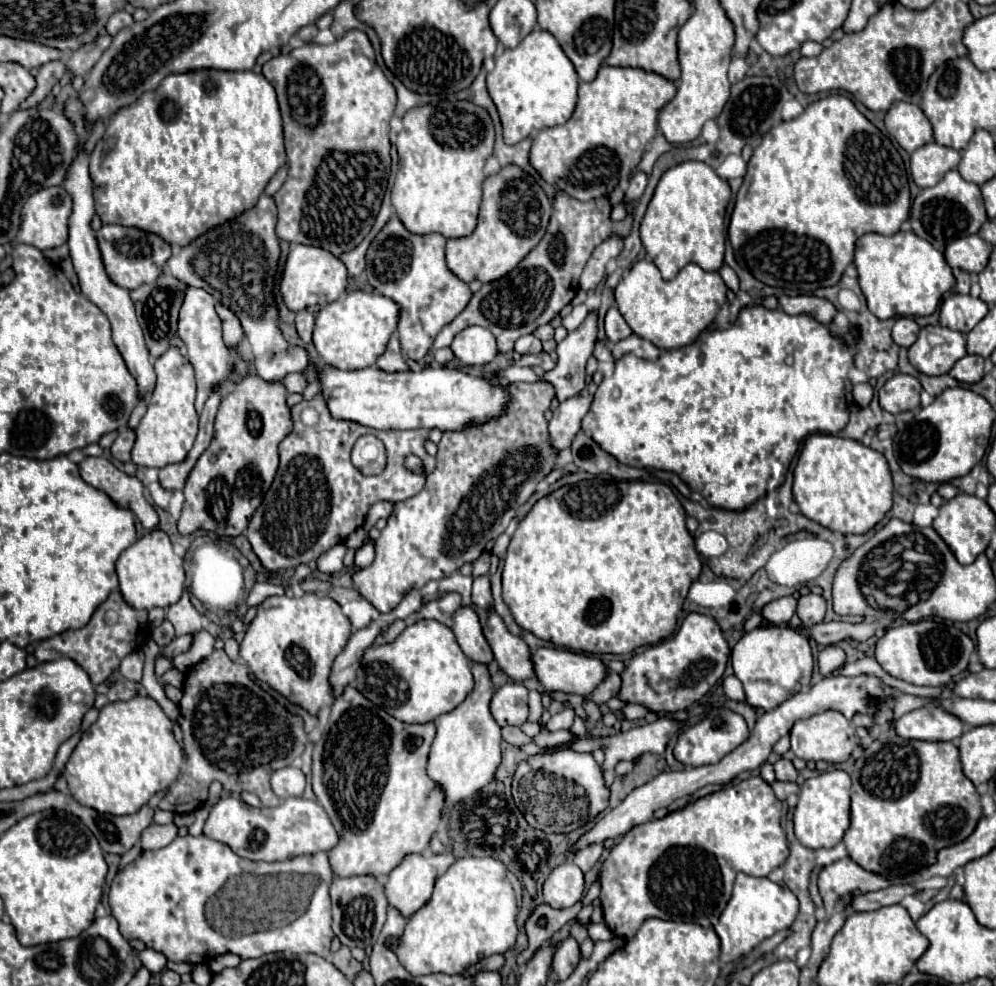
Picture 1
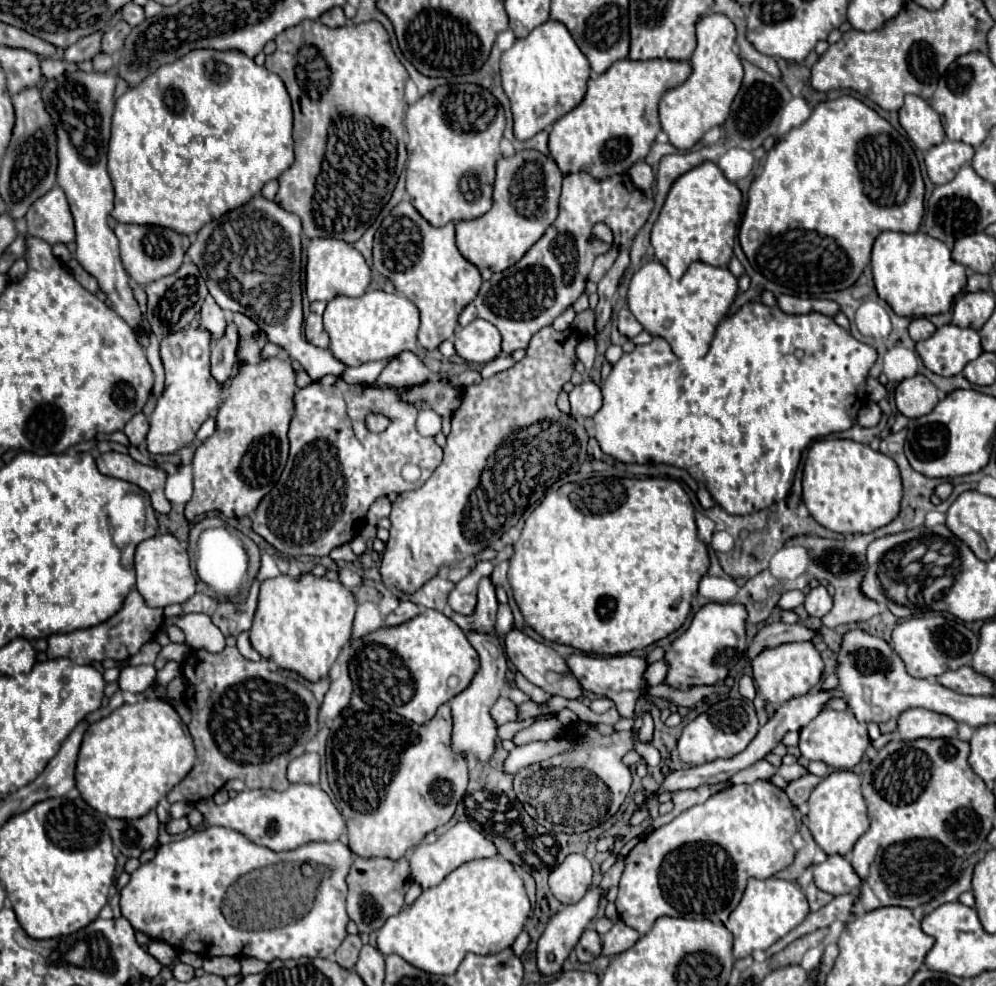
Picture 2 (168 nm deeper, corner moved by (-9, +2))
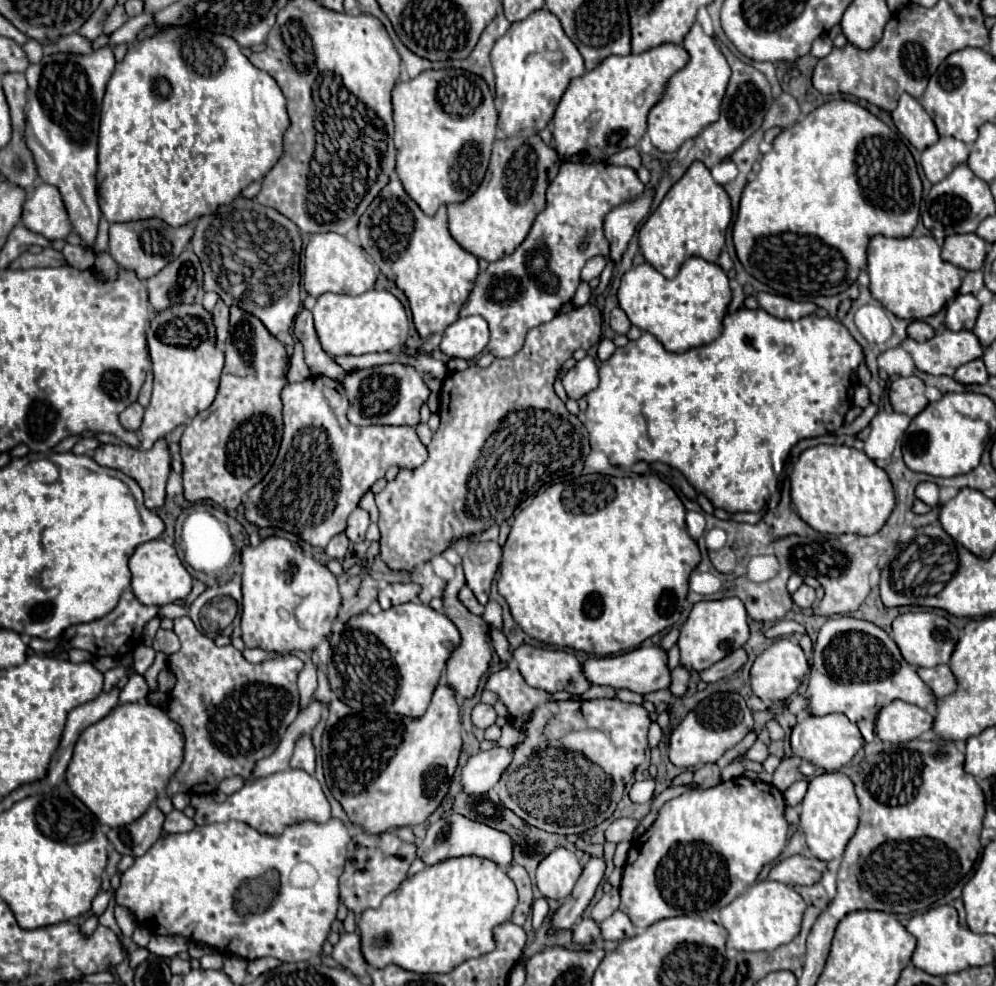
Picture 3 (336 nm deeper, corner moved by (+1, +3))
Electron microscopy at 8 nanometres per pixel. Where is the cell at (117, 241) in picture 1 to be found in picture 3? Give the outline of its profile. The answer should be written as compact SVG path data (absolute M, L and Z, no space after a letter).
M159 218L111 224L109 226L109 254L119 266L131 268L137 272L141 280L147 280L155 276L157 272L161 272L161 268L165 268L169 262L173 262L183 252L183 248L189 244L191 238L193 238L193 224L173 228Z

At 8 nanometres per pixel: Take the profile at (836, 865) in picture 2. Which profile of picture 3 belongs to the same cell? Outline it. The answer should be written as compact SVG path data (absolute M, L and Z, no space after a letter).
M791 856L791 858L775 864L767 878L789 884L789 886L797 886L797 884L811 886L811 884L819 882L823 870L825 870L825 862L821 862L817 858L807 860L803 856Z

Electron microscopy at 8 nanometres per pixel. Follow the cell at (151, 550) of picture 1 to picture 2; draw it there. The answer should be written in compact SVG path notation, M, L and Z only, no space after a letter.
M165 533L145 539L137 545L135 551L135 571L137 571L137 591L149 607L167 607L173 603L185 603L195 593L195 577L191 571L189 555L181 543Z

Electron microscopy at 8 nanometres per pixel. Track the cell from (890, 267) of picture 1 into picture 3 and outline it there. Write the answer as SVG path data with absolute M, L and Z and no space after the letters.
M875 236L869 242L867 250L867 272L871 278L869 290L873 298L877 298L889 312L893 312L897 318L905 320L923 320L927 316L937 314L939 310L945 308L953 296L957 296L957 290L961 286L961 270L941 258L941 248L935 242L933 236L921 236L921 238L887 238L887 236Z

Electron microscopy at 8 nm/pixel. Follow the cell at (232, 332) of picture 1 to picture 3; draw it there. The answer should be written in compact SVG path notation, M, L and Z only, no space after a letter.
M233 306L231 330L229 338L225 340L225 366L217 398L207 412L199 414L201 420L193 420L185 426L179 442L183 458L183 488L189 502L213 500L225 510L235 510L243 502L243 496L269 472L283 436L281 390L287 384L287 370L289 356L285 352L285 344L281 344L277 336L273 336L261 324L261 320L257 320L257 316L249 316L249 312Z

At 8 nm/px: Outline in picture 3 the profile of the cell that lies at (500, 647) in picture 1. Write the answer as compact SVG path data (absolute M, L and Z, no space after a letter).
M519 646L513 652L513 658L517 660L525 682L533 688L547 692L567 690L575 696L581 696L591 688L589 680L585 680L585 674L581 672L581 660L575 654L563 650Z

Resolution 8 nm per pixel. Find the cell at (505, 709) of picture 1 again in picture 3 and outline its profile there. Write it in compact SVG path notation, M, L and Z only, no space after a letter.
M477 704L477 706L473 708L473 712L471 712L471 722L473 722L473 726L477 726L477 728L481 728L481 730L489 728L489 726L495 722L495 718L497 718L497 714L495 714L493 706L489 706L489 704Z

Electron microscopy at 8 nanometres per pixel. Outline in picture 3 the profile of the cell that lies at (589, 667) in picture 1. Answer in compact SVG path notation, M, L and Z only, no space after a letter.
M641 646L631 652L623 652L617 656L605 656L605 658L589 658L583 662L585 676L591 684L599 686L611 686L615 690L629 688L639 694L649 694L661 688L667 688L671 684L671 670L667 666L667 652L661 646Z

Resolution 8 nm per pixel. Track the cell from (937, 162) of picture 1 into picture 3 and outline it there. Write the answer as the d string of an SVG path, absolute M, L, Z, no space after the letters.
M939 138L937 144L929 146L921 154L921 166L929 182L941 182L957 164L967 162L969 148L965 142L955 138Z

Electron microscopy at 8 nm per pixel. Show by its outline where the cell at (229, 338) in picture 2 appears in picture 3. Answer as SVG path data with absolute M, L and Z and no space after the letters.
M219 300L215 304L213 320L215 320L215 328L217 328L217 342L221 346L229 334L229 306L223 300Z

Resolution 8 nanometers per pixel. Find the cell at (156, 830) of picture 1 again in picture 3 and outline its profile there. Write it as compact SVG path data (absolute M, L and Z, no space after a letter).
M173 810L167 814L163 828L165 832L175 834L175 832L189 832L195 828L195 824L193 824L193 818L187 818L181 810Z

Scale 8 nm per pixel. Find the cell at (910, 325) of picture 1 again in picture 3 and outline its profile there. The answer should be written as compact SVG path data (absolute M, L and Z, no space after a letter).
M923 320L911 322L909 328L907 328L907 334L909 334L909 338L913 338L913 340L917 340L917 342L925 342L925 340L929 340L929 338L935 336L933 328L931 328L927 322L923 322Z

